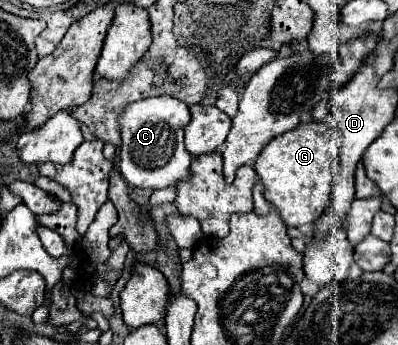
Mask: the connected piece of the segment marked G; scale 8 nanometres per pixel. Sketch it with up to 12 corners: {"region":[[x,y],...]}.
{"region":[[300,123],[254,163],[288,227],[330,205],[328,125]]}

